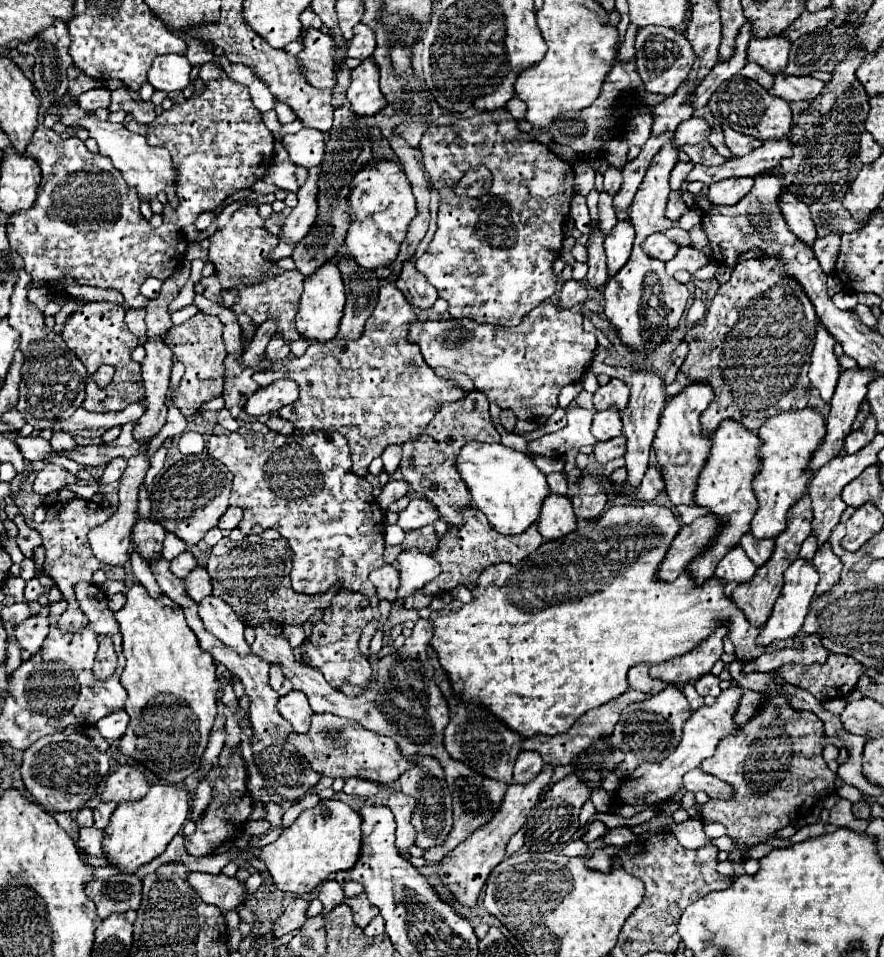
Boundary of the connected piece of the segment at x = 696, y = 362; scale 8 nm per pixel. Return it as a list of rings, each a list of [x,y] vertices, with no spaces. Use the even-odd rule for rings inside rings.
[[[778,258],[740,262],[730,280],[718,288],[706,316],[684,336],[690,352],[676,380],[666,386],[666,396],[672,398],[690,382],[710,384],[714,398],[700,418],[706,436],[722,420],[736,420],[748,430],[758,430],[774,414],[810,406],[808,366],[818,318],[800,284],[786,276],[782,266]]]

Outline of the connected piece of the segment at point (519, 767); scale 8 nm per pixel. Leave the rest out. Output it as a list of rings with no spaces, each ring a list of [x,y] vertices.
[[[522,750],[516,760],[516,766],[514,766],[514,782],[518,782],[518,784],[530,782],[532,778],[536,778],[540,774],[542,766],[544,766],[544,762],[538,752]]]

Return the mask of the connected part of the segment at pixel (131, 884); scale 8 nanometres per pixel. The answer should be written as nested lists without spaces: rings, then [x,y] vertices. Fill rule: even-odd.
[[[116,874],[110,878],[92,878],[86,882],[86,896],[96,904],[98,916],[108,918],[114,912],[138,910],[142,882],[138,876]]]

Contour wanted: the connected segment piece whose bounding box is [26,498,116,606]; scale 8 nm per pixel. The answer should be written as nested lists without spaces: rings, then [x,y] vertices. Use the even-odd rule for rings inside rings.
[[[72,498],[68,502],[56,502],[50,504],[46,508],[46,520],[42,524],[36,524],[33,520],[26,520],[30,528],[40,530],[42,542],[44,542],[44,550],[46,550],[46,562],[44,562],[44,572],[56,582],[56,586],[60,588],[60,592],[64,594],[64,600],[68,600],[72,606],[76,604],[74,600],[74,586],[82,580],[92,580],[92,574],[100,568],[104,568],[102,562],[98,562],[98,558],[94,558],[92,550],[90,550],[90,542],[88,542],[88,532],[106,522],[110,518],[110,514],[114,514],[116,506],[104,508],[92,500],[84,500],[84,498]]]

